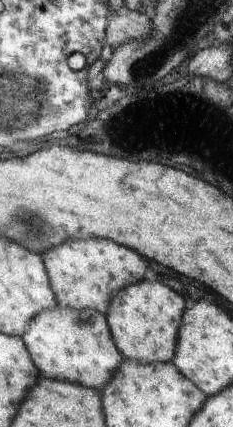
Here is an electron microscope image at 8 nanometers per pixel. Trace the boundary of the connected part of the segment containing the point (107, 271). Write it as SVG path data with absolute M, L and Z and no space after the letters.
M101 238L65 242L59 247L49 247L41 256L59 308L93 310L104 316L118 291L145 280L149 269L147 258L128 247Z

